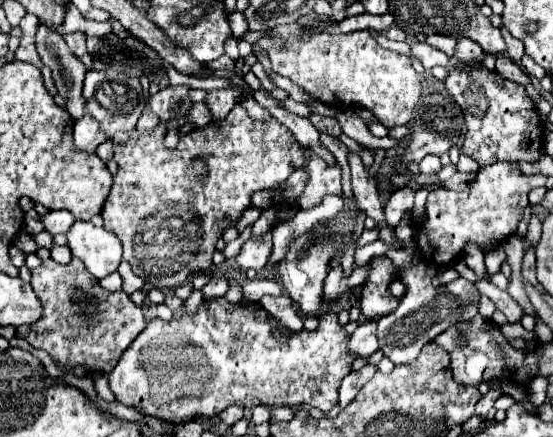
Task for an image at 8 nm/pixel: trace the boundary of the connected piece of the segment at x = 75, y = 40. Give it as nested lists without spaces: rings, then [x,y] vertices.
[[[72,33],[72,35],[64,35],[64,39],[70,45],[70,49],[74,49],[74,53],[78,53],[78,57],[86,65],[86,69],[92,69],[92,57],[86,49],[86,35],[84,33]]]

